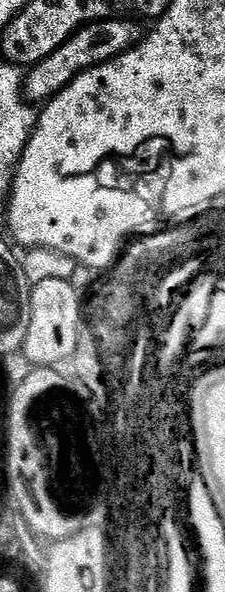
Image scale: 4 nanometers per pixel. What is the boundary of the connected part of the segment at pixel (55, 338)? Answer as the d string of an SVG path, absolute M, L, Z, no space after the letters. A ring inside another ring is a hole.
M42 279L33 284L30 289L32 297L32 317L28 325L28 337L24 348L24 356L30 363L35 363L35 368L57 368L58 363L66 363L70 358L78 355L78 346L82 340L82 325L84 322L84 303L78 296L78 291L66 279Z

